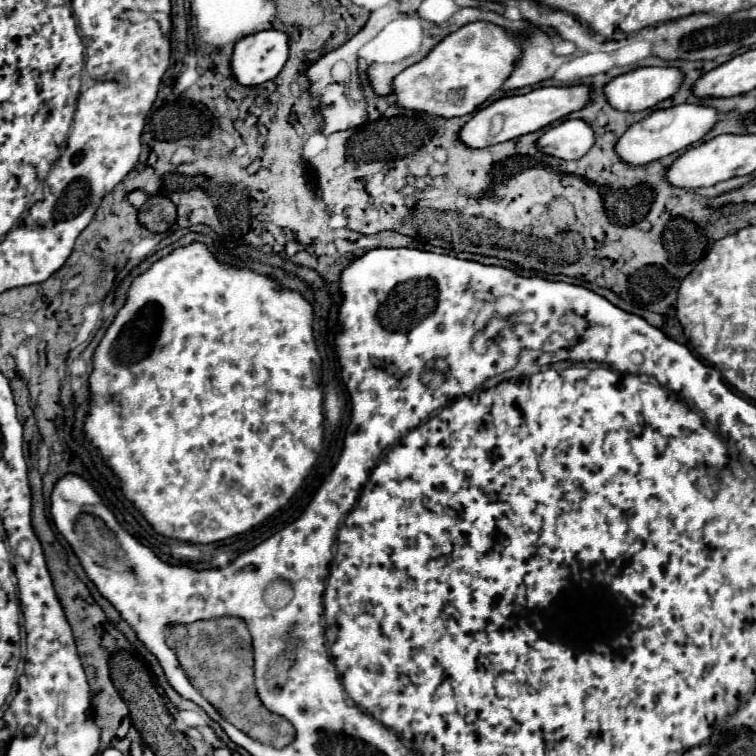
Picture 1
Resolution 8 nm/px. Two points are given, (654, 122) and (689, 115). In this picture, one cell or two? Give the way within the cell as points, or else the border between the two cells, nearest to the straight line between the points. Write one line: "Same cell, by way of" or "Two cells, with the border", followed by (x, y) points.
Same cell, by way of (672, 114)

